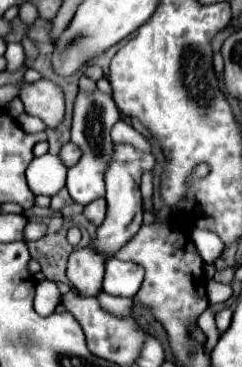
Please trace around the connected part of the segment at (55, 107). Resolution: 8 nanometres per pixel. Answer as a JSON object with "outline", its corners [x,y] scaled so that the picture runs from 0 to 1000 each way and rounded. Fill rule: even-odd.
{"outline":[[[165,215],[149,226],[83,226],[74,264],[99,281],[99,302],[174,324],[198,346],[231,346],[264,319],[256,243],[198,215]]]}

